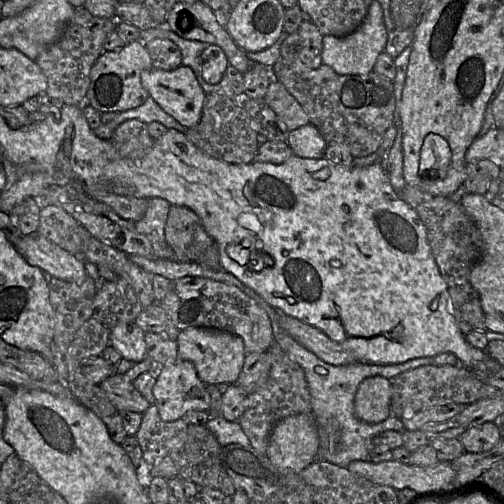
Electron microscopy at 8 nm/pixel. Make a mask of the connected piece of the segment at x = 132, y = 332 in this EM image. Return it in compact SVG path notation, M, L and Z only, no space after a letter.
M134 322L120 323L111 329L109 342L124 359L140 362L147 357L145 333Z

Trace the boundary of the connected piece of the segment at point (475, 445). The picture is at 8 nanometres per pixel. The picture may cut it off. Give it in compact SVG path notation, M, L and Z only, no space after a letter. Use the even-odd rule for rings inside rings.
M486 422L467 428L459 438L468 453L482 453L491 450L503 436L500 422Z

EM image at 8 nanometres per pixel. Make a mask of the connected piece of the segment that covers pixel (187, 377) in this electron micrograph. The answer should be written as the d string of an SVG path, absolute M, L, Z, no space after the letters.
M178 359L159 367L153 387L159 415L165 422L184 418L192 410L209 411L206 384L199 378L192 362Z

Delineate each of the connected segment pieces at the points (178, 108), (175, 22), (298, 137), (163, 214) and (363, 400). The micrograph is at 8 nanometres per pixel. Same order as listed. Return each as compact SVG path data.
M181 65L172 71L157 68L144 70L141 73L141 82L143 87L149 92L150 97L180 124L190 128L199 123L207 94L190 67Z
M177 1L167 16L165 26L184 39L219 46L229 64L243 74L253 64L258 64L246 56L225 26L219 24L215 12L202 1L194 3Z
M312 124L289 131L286 142L293 155L308 159L324 158L325 149L328 145L319 130Z
M148 198L144 217L135 222L136 231L146 235L152 243L165 242L165 225L171 206L162 198Z
M382 376L366 378L359 385L354 399L355 413L367 423L379 423L391 415L392 388L389 379Z

